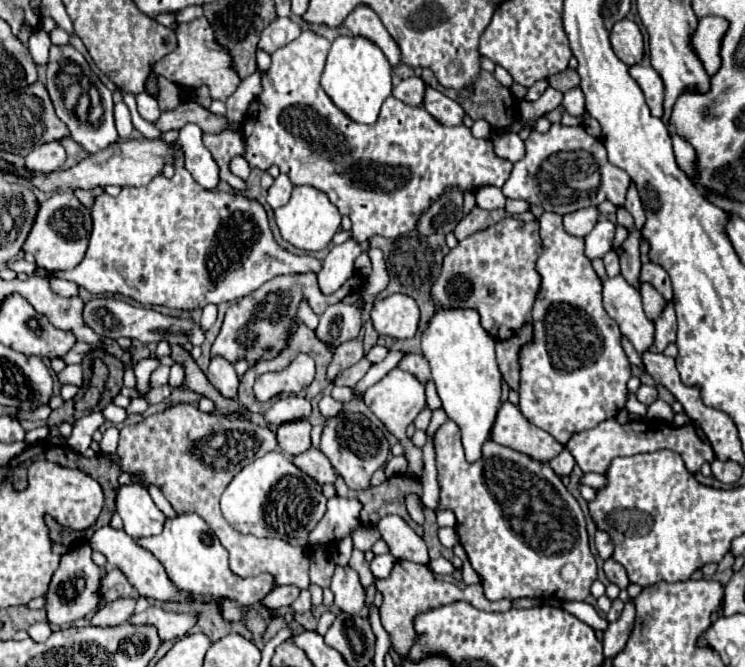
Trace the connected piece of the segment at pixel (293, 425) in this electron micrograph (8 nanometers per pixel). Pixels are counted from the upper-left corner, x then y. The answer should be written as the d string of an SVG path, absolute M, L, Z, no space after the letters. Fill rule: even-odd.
M291 421L289 425L279 425L277 441L279 441L279 449L291 457L309 451L311 449L311 423Z

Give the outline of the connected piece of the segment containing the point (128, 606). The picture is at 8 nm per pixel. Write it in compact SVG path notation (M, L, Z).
M125 597L121 601L113 601L113 605L105 605L101 607L93 617L91 617L91 625L95 627L115 627L115 625L123 625L135 611L135 597Z

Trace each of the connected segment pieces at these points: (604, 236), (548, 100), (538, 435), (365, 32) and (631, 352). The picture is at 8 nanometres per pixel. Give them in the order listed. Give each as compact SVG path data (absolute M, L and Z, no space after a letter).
M599 219L593 231L585 237L585 255L589 259L603 257L605 253L611 251L613 237L615 237L615 225L609 219Z
M547 87L547 91L533 103L523 103L523 109L521 111L521 117L525 119L539 119L551 111L555 111L563 101L563 93L553 89L553 87Z
M509 401L503 403L497 413L491 439L503 447L529 455L539 463L549 463L563 451L563 445L551 433L525 421L521 411Z
M369 7L353 9L351 15L345 19L345 25L349 27L349 31L353 35L359 35L359 37L365 37L365 39L373 41L385 53L385 57L389 59L391 65L401 63L397 43L393 41L393 37L387 33L387 29L379 21L379 17Z
M622 336L622 345L631 365L637 366L643 372L646 372L640 354L635 350L632 343L624 336Z

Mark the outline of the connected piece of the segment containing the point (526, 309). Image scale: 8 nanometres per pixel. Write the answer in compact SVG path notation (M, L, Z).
M505 217L497 225L481 229L463 241L455 249L451 249L445 259L441 273L437 281L431 285L431 303L435 309L457 309L457 307L469 307L475 309L481 315L481 325L483 329L497 341L507 341L519 329L527 323L531 323L531 309L533 301L539 293L541 287L541 275L535 269L535 261L541 249L541 239L539 239L539 221L533 223L523 223L515 217Z

